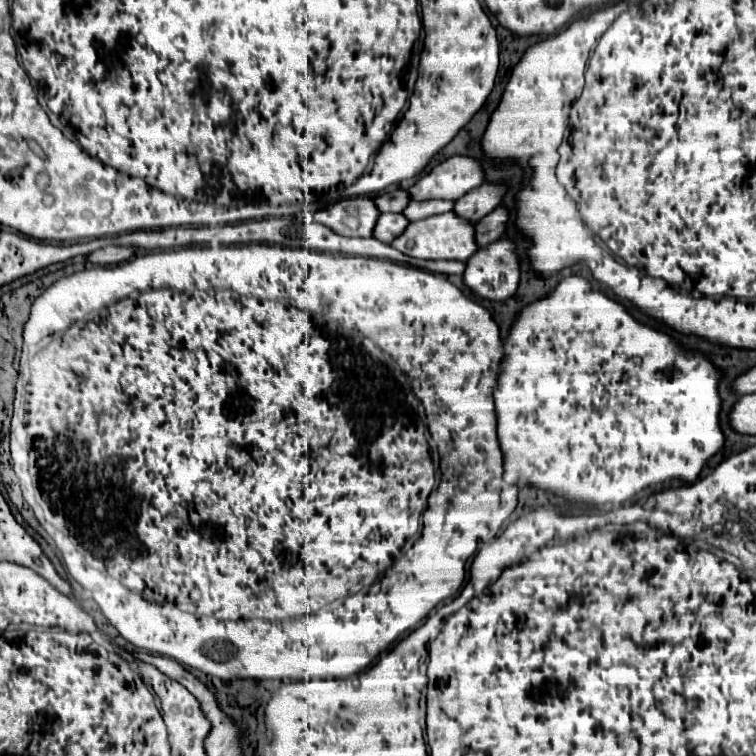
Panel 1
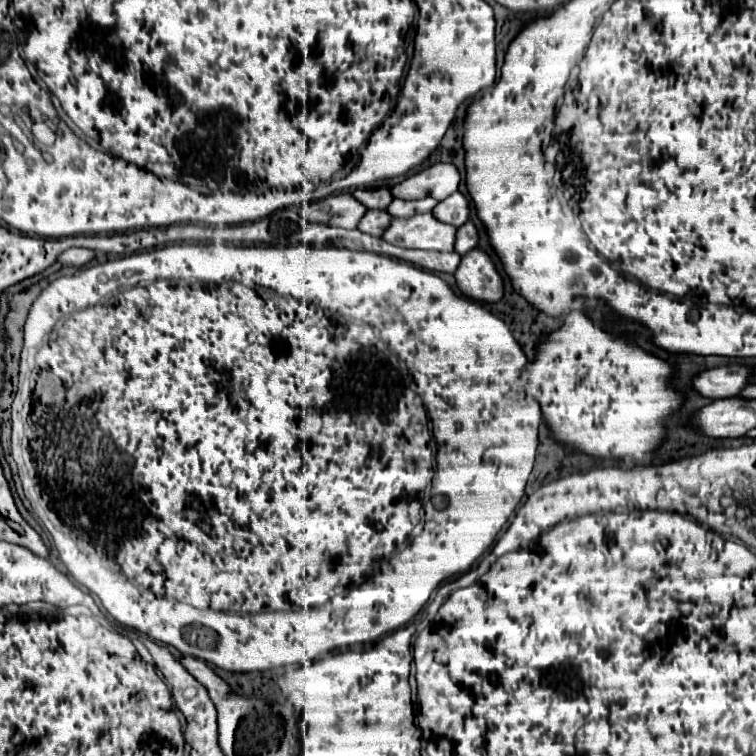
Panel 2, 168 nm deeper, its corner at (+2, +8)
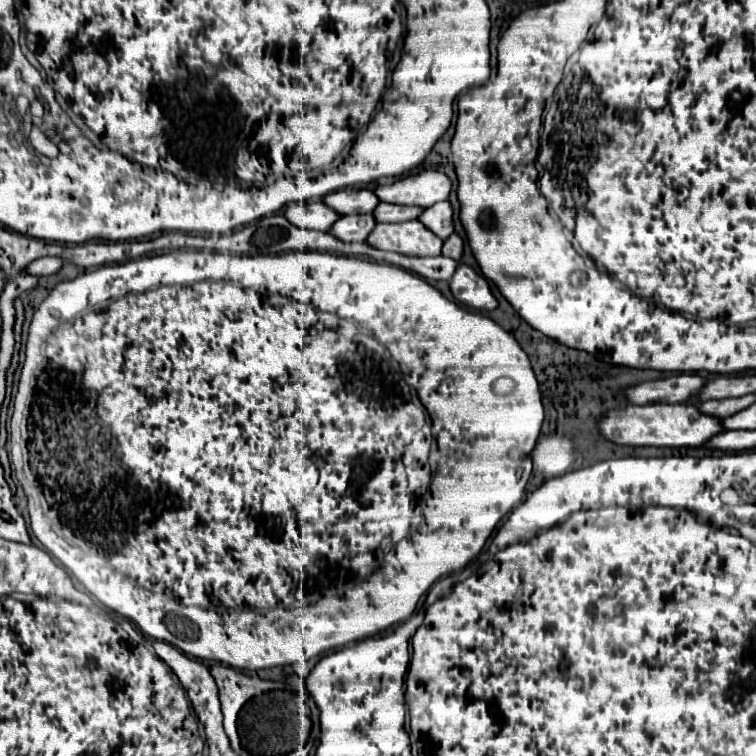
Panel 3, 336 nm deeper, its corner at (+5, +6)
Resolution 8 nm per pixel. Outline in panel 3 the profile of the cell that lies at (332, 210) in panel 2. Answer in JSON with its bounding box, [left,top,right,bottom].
[286,201,338,231]

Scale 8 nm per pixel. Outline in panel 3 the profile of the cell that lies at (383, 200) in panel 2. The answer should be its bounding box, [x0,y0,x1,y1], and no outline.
[322,189,380,215]

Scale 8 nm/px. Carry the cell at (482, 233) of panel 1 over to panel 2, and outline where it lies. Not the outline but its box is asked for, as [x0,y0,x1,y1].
[455,221,479,255]

